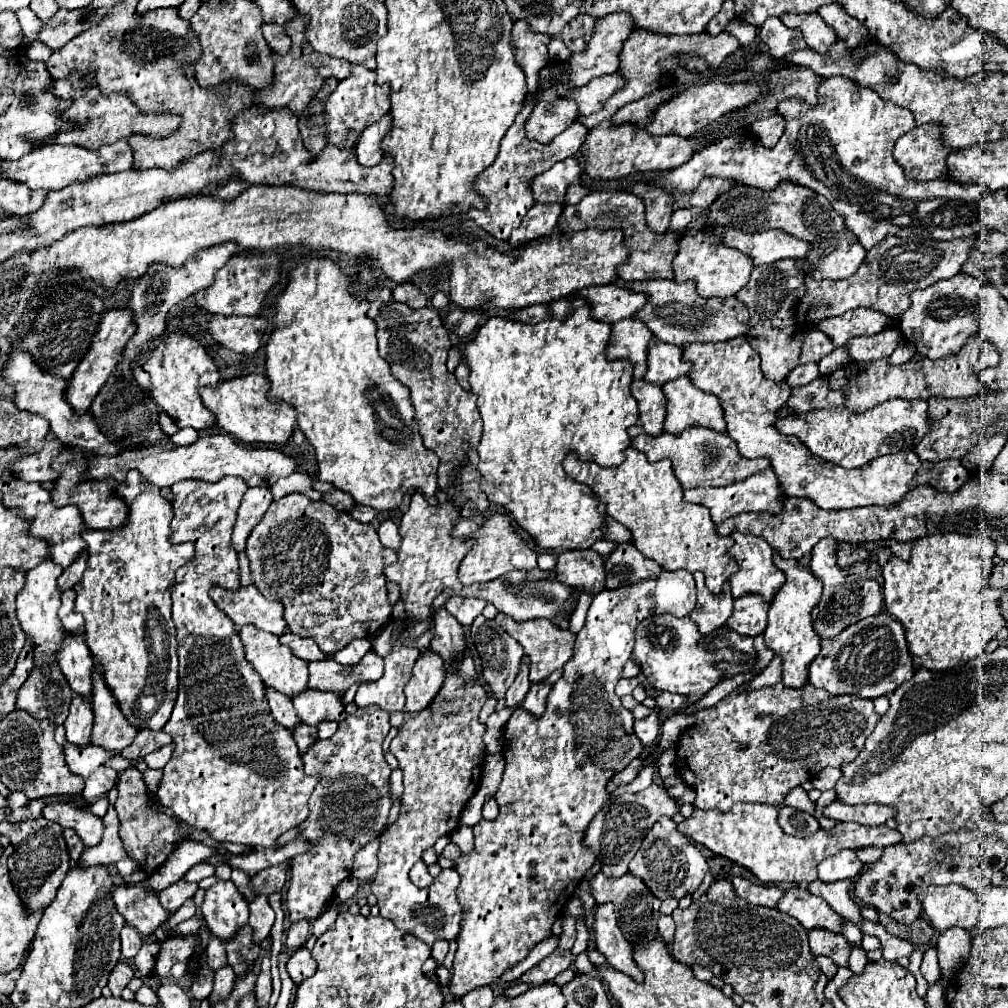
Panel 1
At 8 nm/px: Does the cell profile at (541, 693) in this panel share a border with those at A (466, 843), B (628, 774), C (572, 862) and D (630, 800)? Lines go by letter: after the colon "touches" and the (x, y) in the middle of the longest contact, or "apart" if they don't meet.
A: apart
B: apart
C: touches (545, 707)
D: apart

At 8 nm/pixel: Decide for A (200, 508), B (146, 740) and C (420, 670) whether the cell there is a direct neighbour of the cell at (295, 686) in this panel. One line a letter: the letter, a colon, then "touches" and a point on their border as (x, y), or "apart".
A: touches (249, 660)
B: apart
C: apart

